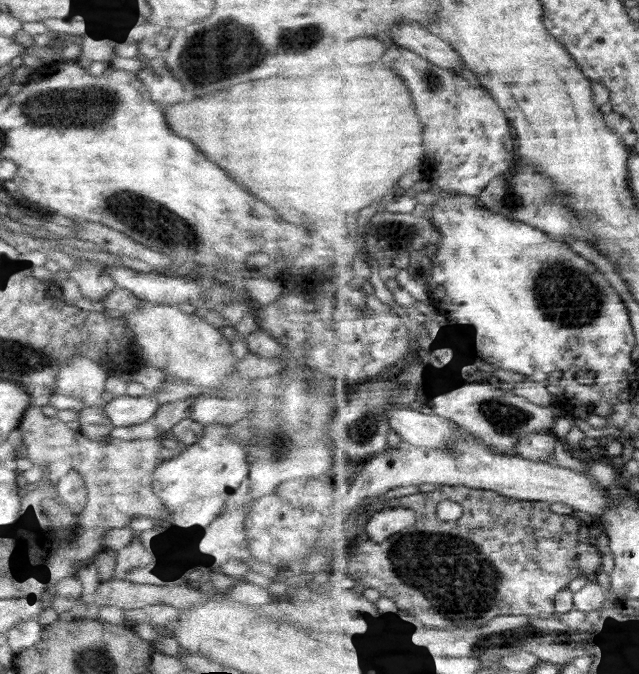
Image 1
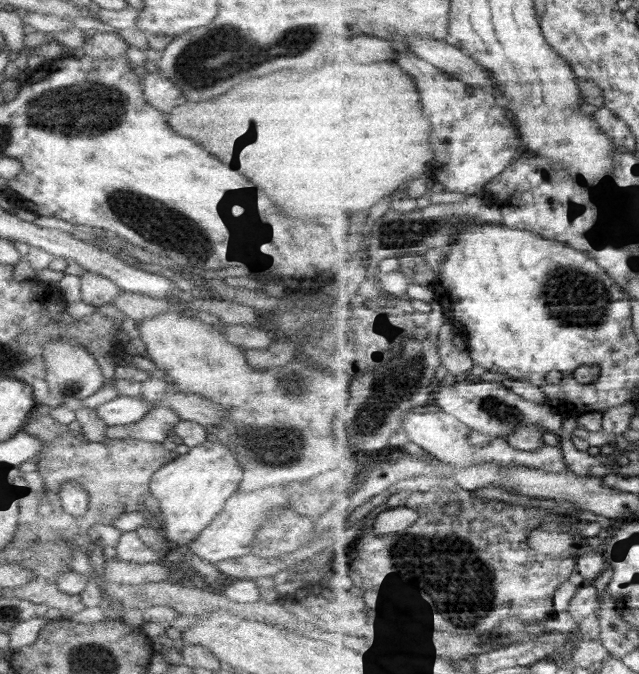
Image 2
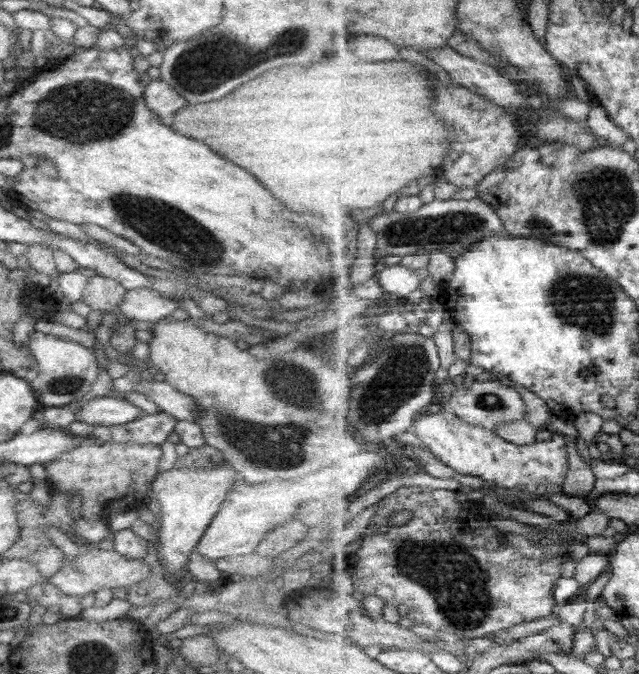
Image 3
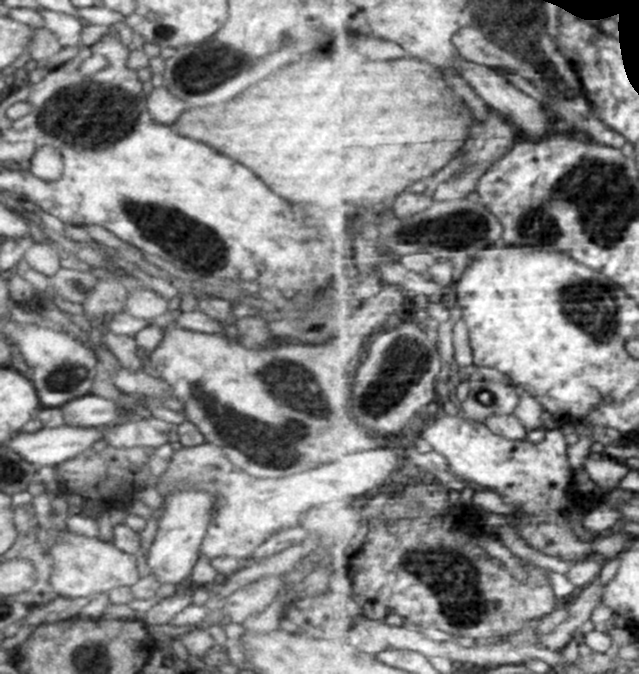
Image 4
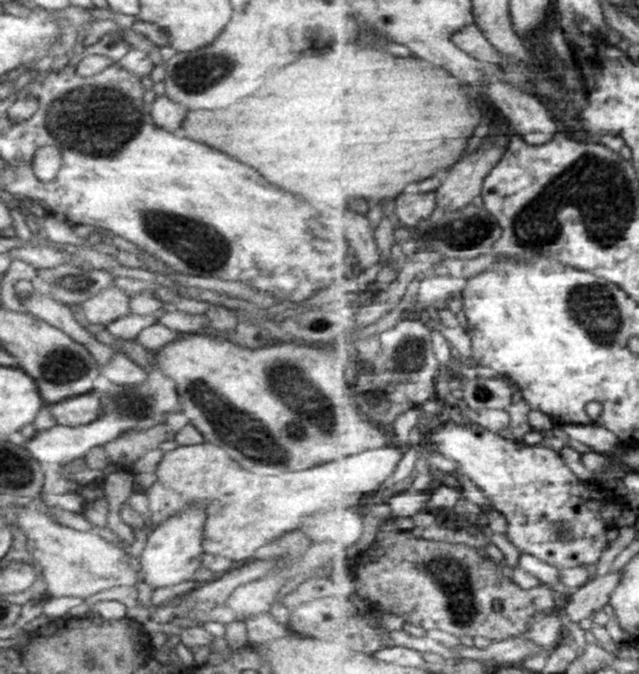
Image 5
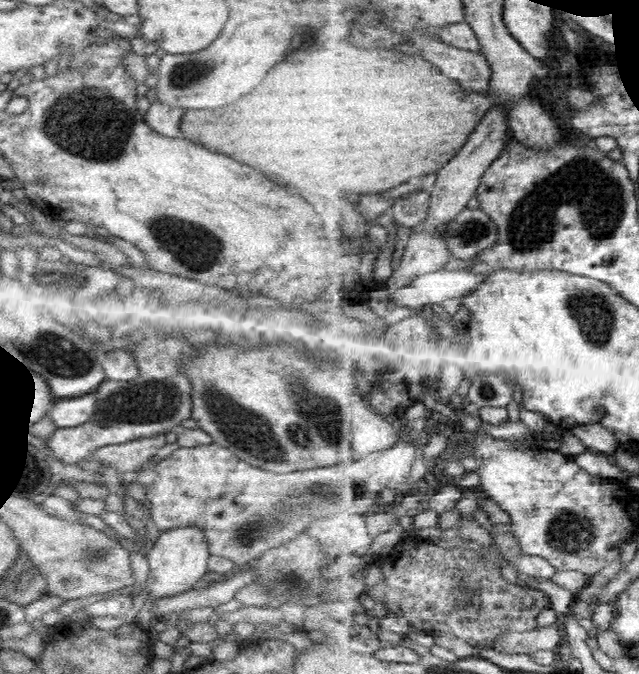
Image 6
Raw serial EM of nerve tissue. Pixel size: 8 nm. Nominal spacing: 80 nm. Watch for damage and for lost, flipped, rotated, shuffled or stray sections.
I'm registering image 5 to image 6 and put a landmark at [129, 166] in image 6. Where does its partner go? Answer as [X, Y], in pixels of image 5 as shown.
[135, 167]

